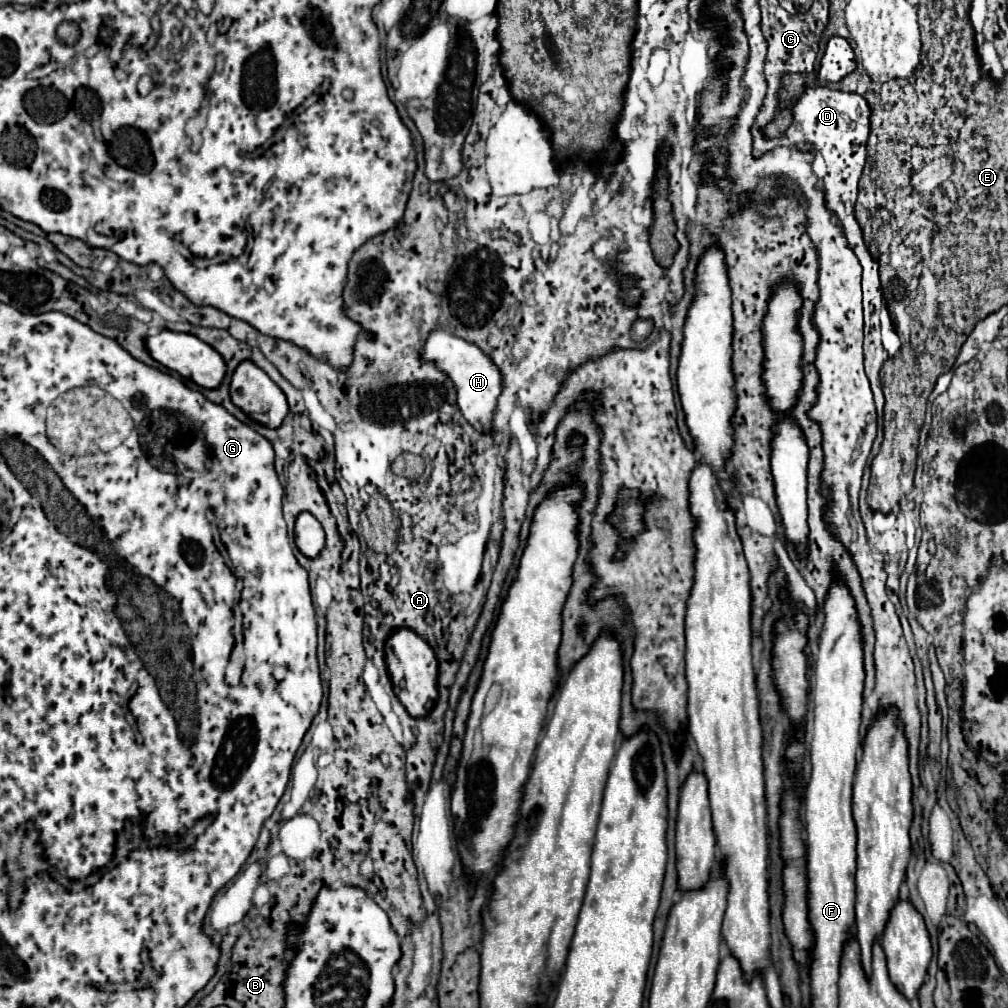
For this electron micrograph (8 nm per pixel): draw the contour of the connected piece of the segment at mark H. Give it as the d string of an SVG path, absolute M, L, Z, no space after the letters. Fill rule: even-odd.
M435 328L423 348L423 358L435 362L439 370L449 374L453 384L457 386L457 404L465 420L479 432L493 432L493 414L497 410L497 398L503 392L503 374L497 364L475 344L465 342L453 334Z

